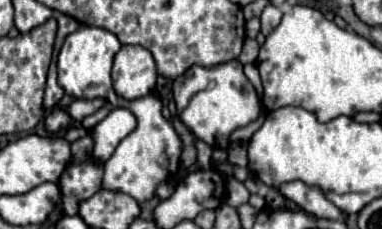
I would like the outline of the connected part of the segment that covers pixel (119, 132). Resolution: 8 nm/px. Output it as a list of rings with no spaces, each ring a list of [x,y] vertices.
[[[116,108],[112,110],[94,130],[94,156],[98,160],[108,160],[116,146],[136,128],[136,116],[130,110]]]

